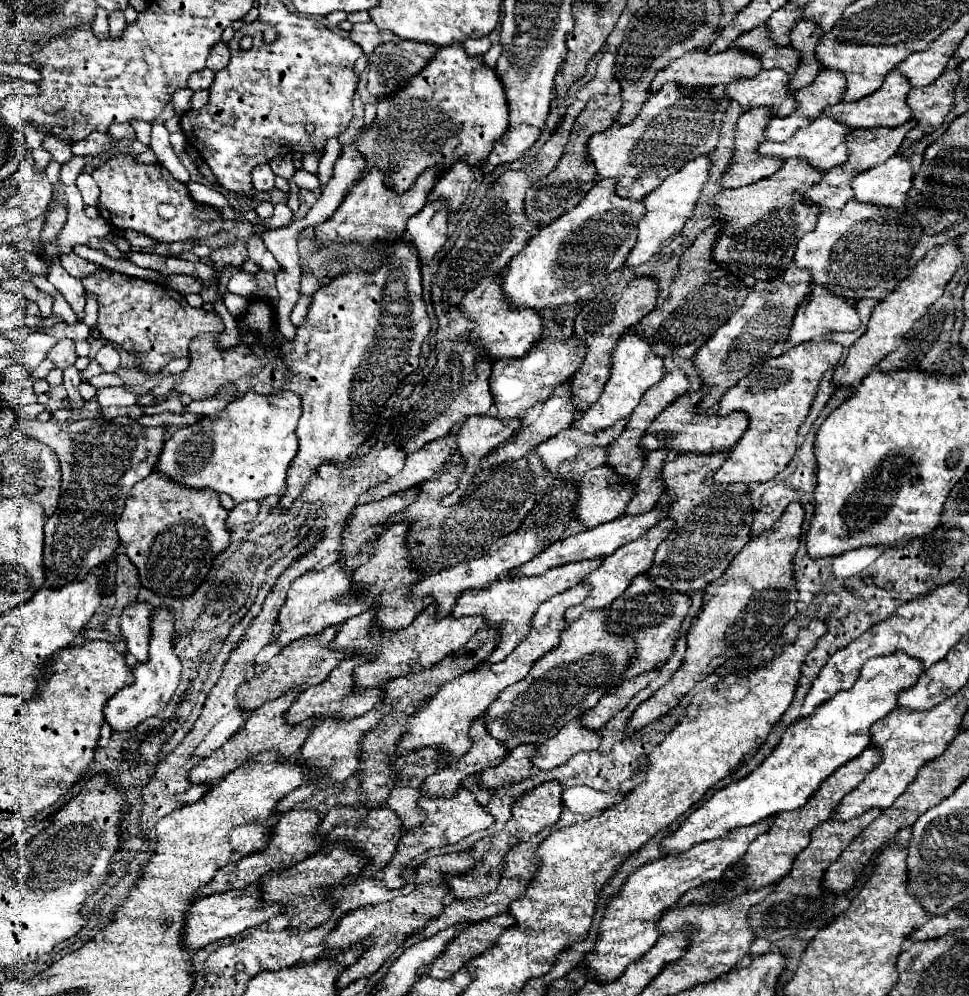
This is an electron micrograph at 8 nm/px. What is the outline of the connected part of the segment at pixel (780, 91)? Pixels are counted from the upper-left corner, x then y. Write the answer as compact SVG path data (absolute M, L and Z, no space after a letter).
M782 69L760 71L756 77L738 79L728 85L728 95L738 101L744 109L772 107L776 117L790 115L796 109L794 93L788 91L790 75Z

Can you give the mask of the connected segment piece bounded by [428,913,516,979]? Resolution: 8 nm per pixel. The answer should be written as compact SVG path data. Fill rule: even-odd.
M500 913L496 917L470 923L452 943L446 947L444 955L436 959L428 971L434 979L450 979L458 969L462 969L470 959L482 955L484 951L492 949L500 937L500 933L508 927L516 925L512 915Z

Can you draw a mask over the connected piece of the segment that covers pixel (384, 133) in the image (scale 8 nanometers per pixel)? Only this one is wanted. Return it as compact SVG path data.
M440 47L440 49L436 51L436 55L432 57L432 61L426 63L426 67L424 67L416 77L408 79L408 83L406 83L396 95L390 95L390 97L386 97L386 99L378 99L376 107L378 107L378 111L376 111L376 117L374 117L372 125L370 125L370 127L362 127L360 133L356 135L356 139L352 141L352 145L356 147L356 151L366 159L366 167L364 167L364 171L358 175L358 181L364 179L364 177L368 175L368 171L376 167L378 171L384 173L384 183L386 183L390 189L394 189L396 193L406 193L406 191L416 183L418 175L422 175L428 167L436 167L436 169L440 167L440 171L444 173L444 171L448 171L456 161L464 161L464 163L468 163L468 165L472 165L472 167L484 165L484 161L488 159L488 155L490 155L490 151L492 151L494 139L500 139L500 135L504 135L504 131L506 131L506 127L508 127L508 107L506 107L504 89L502 89L500 79L496 77L494 69L484 67L482 57L468 57L466 51L464 51L464 47Z

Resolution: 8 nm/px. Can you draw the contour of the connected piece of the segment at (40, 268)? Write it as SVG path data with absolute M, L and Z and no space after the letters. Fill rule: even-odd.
M28 253L28 255L20 255L20 257L23 257L28 271L33 276L38 276L46 272L44 263L38 256Z

